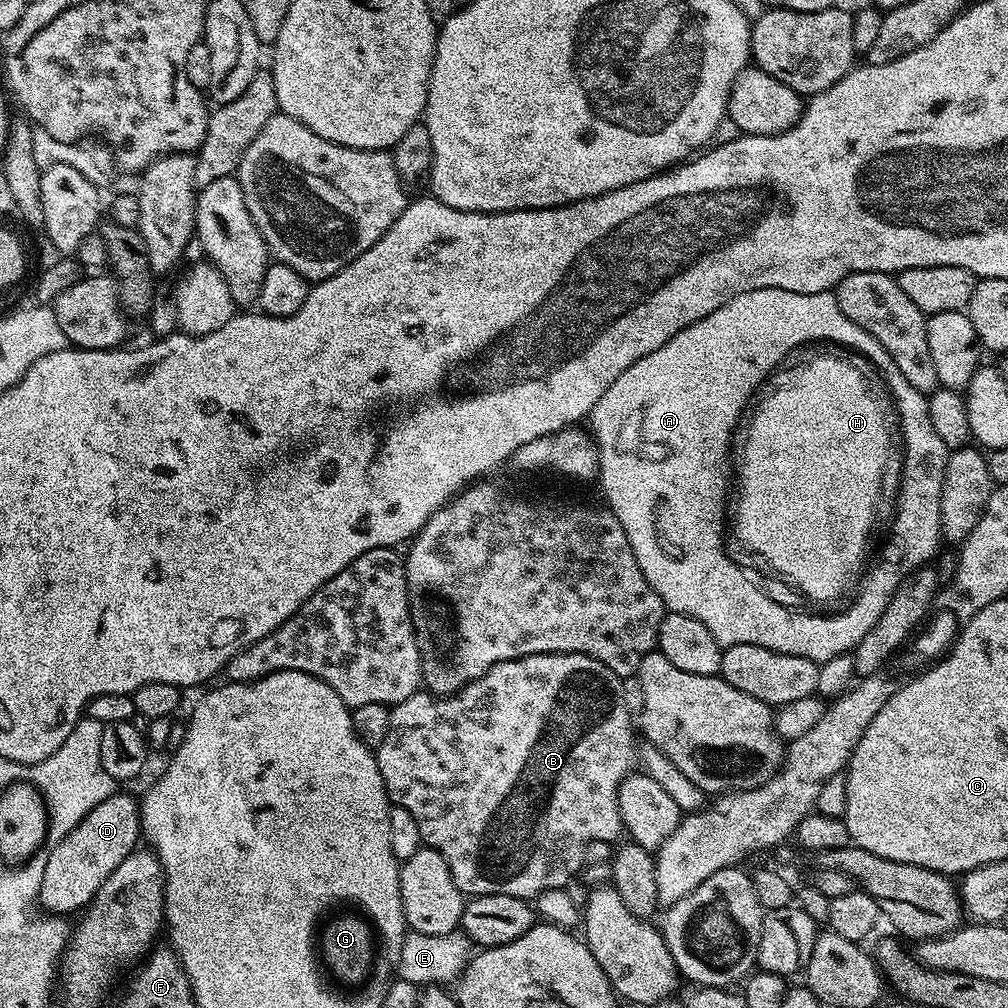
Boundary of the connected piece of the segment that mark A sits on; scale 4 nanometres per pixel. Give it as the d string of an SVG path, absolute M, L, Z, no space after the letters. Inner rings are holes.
M767 288L766 290L750 290L730 298L722 306L718 306L718 310L714 310L714 314L706 314L706 318L686 326L686 330L674 334L674 338L670 338L670 342L666 342L666 346L658 346L658 350L654 350L654 354L646 354L646 358L638 358L638 362L634 362L634 366L622 370L622 374L618 374L618 378L614 378L614 382L610 382L610 390L606 390L606 394L602 394L602 398L598 398L590 417L590 423L592 423L590 425L592 439L595 440L596 447L600 450L598 481L600 480L601 486L604 487L604 496L608 499L605 500L607 507L611 508L612 513L618 518L618 522L622 522L622 530L626 530L626 538L630 538L630 550L634 550L634 558L638 558L638 566L642 570L646 582L650 582L650 586L654 586L658 598L662 598L668 612L681 612L702 622L702 626L706 626L706 630L710 630L710 634L714 634L721 649L743 644L766 646L782 650L786 654L798 654L802 658L810 658L817 662L851 653L874 627L874 622L878 622L878 618L882 618L882 610L886 610L886 606L890 606L890 598L894 598L894 590L898 590L900 583L910 573L916 571L917 568L925 567L931 561L928 559L939 550L940 544L942 545L940 499L950 449L946 446L946 442L942 442L942 438L934 431L934 426L930 422L928 396L914 390L914 386L910 386L910 382L906 382L902 370L898 370L898 362L894 362L894 358L890 358L890 354L886 354L886 350L882 350L882 346L869 332L862 330L862 326L854 326L854 322L850 322L850 318L846 318L846 314L842 314L842 306L838 306L832 292L794 294L790 290ZM811 340L829 340L832 344L845 344L846 347L861 352L884 375L884 380L888 383L889 390L892 391L892 400L896 403L896 412L900 415L900 432L904 435L904 477L900 480L900 501L896 504L896 521L892 524L892 552L886 553L884 560L878 561L873 566L872 573L869 574L868 581L864 584L864 589L856 596L856 601L845 612L840 612L837 616L815 616L814 613L808 612L809 610L787 608L774 602L774 598L767 596L753 582L751 575L747 571L744 573L728 557L728 552L724 549L724 503L728 500L728 447L732 444L732 431L735 430L736 423L739 422L740 415L743 414L744 407L747 406L748 399L752 396L752 391L767 378L768 372L774 371L787 358L788 352L810 343Z

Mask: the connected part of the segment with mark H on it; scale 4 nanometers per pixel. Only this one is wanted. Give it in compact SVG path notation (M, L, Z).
M816 356L800 364L792 377L781 388L776 388L756 408L748 424L748 437L744 440L744 453L740 456L740 497L736 500L736 536L769 564L775 575L789 580L809 600L836 600L844 592L848 579L864 560L864 550L872 522L876 516L876 502L880 498L880 483L888 466L888 424L878 401L872 397L864 376L848 360L840 356Z

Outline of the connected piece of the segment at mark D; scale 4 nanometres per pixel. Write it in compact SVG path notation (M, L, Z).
M117 794L106 798L106 802L98 802L70 834L51 845L52 852L46 855L46 870L42 870L39 907L49 914L79 913L87 908L102 882L136 851L141 836L140 805L135 795Z

